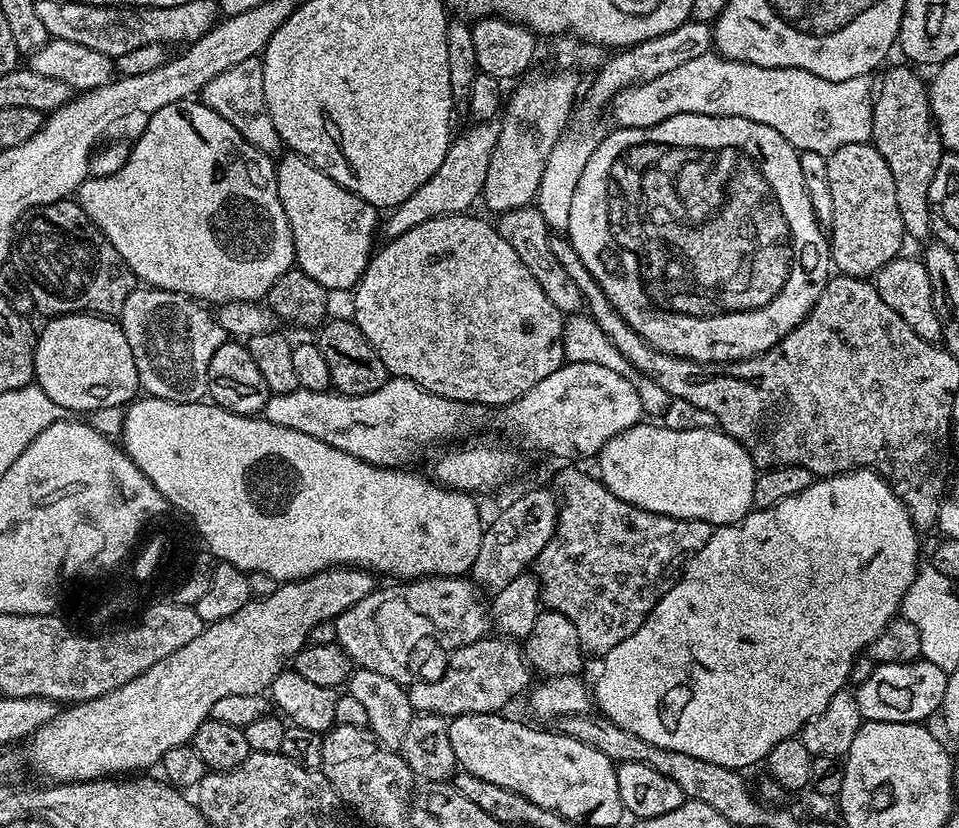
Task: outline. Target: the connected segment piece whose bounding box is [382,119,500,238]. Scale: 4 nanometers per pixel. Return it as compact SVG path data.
M482 120L471 125L464 133L457 135L448 146L448 153L442 162L442 166L429 180L410 198L406 198L398 207L391 209L388 216L383 217L382 232L385 237L391 238L398 234L406 234L414 226L418 226L427 220L433 220L439 216L455 216L469 211L472 203L481 199L486 182L486 174L490 166L490 158L494 146L498 142L500 133L500 120Z

